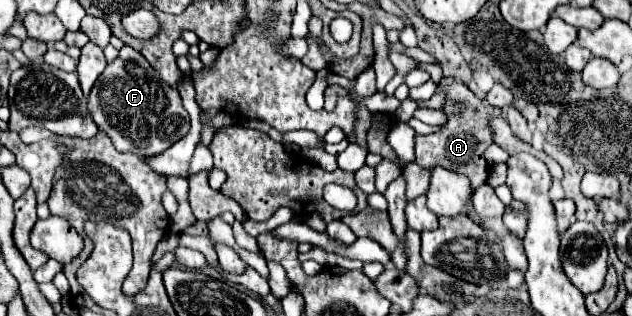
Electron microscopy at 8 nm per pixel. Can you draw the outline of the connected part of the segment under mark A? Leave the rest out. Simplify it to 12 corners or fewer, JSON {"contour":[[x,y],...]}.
{"contour":[[443,78],[448,121],[415,137],[415,163],[487,181],[491,115],[464,84]]}

